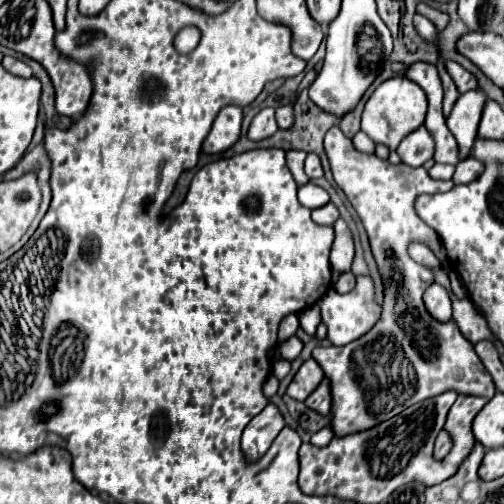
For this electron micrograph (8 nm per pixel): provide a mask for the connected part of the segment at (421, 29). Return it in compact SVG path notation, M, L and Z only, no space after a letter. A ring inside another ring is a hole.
M416 13L416 15L414 15L414 25L416 25L416 31L420 33L422 39L436 43L438 33L436 33L436 27L434 27L432 21L428 21L424 15L418 15L418 13Z

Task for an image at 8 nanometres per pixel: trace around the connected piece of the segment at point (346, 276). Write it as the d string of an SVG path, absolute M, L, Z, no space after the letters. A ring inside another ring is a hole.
M348 271L348 273L342 273L342 275L334 281L332 289L334 289L336 293L348 293L348 291L354 289L354 285L356 285L356 277Z

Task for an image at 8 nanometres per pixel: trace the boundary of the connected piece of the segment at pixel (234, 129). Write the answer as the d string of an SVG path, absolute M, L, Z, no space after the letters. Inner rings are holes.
M226 105L212 123L208 137L202 143L202 153L222 153L232 147L240 137L240 123L242 123L242 107Z

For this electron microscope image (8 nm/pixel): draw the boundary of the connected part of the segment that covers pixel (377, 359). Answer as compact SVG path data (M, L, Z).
M330 129L326 133L324 151L336 185L344 191L364 223L386 287L382 317L364 337L344 347L316 347L312 351L312 357L322 365L322 371L330 381L330 427L334 435L346 437L348 433L372 429L380 421L388 421L388 417L402 413L406 407L450 389L492 399L496 393L494 379L484 369L472 343L464 339L456 325L440 325L438 321L432 321L422 305L424 291L434 283L432 269L416 265L406 253L410 241L427 245L440 261L444 261L442 267L452 279L454 293L458 297L466 295L460 277L445 261L446 249L441 238L414 211L414 201L420 193L444 193L450 191L454 183L430 179L424 167L412 169L404 163L392 165L376 155L360 153L340 129Z

